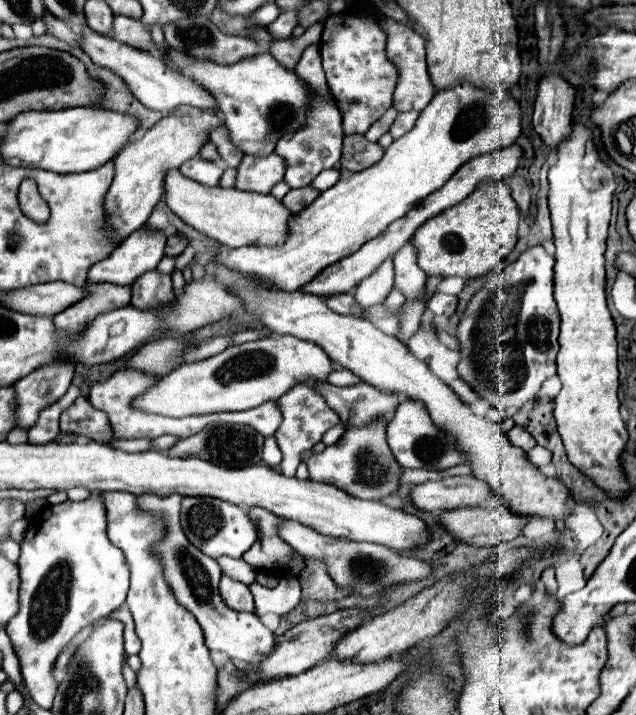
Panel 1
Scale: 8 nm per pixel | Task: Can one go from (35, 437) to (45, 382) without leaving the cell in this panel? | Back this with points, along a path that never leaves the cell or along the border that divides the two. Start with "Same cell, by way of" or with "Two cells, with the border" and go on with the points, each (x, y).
Two cells, with the border (27, 430), (37, 423), (40, 413), (45, 408), (55, 404), (57, 400), (60, 400), (67, 393), (70, 385), (72, 385)

